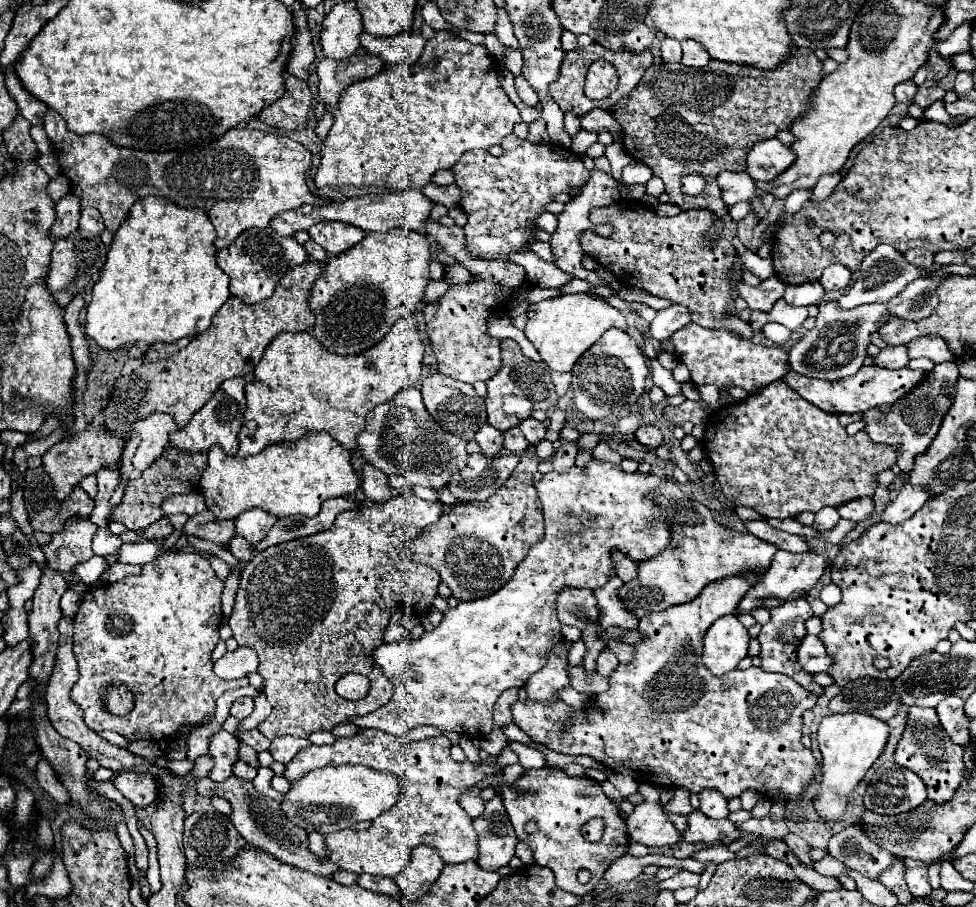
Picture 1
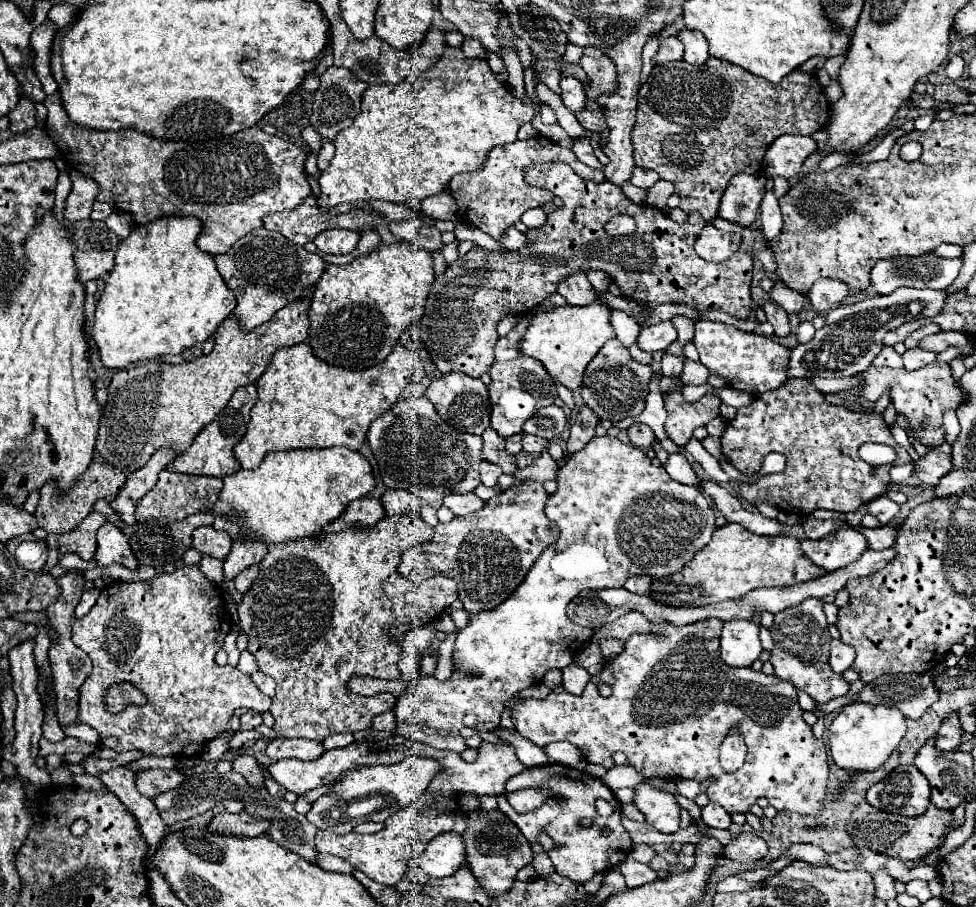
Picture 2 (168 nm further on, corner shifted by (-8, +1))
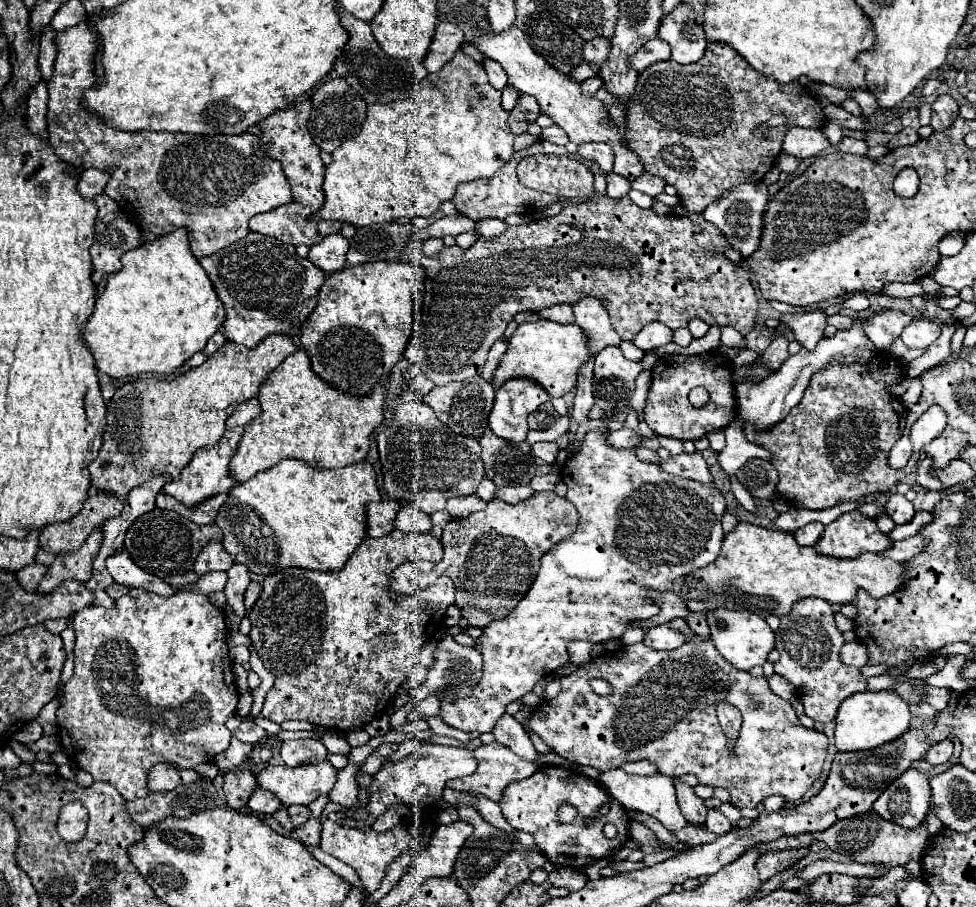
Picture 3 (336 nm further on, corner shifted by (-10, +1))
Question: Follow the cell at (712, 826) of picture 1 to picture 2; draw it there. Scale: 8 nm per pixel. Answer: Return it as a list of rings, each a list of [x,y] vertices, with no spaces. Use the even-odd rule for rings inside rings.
[[[738,833],[738,837],[728,847],[724,847],[724,851],[728,859],[734,859],[740,863],[762,861],[768,857],[766,841],[754,833]]]

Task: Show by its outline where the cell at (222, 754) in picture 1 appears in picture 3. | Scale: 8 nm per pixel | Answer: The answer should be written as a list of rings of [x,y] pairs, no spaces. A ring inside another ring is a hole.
[[[256,785],[250,801],[248,801],[248,807],[256,813],[274,813],[278,807],[280,807],[280,799],[276,799],[276,795],[272,795],[270,791],[264,791],[262,787]]]

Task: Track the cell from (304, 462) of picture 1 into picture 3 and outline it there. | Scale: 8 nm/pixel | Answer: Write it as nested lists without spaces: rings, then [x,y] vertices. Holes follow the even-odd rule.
[[[282,459],[274,467],[232,487],[228,491],[228,501],[216,515],[216,525],[224,535],[224,549],[232,553],[236,563],[248,565],[252,573],[270,575],[270,571],[280,571],[280,567],[332,571],[340,569],[366,537],[364,507],[368,501],[380,501],[376,473],[368,461],[346,465],[342,469],[324,469],[312,467],[302,459]]]

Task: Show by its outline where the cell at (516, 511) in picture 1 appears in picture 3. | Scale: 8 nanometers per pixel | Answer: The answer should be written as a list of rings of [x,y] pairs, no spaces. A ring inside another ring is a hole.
[[[536,491],[530,499],[520,501],[516,505],[508,505],[504,501],[494,499],[488,503],[484,511],[472,513],[462,519],[450,519],[448,525],[442,531],[442,545],[444,545],[444,557],[440,561],[406,561],[402,563],[394,575],[392,575],[392,591],[396,593],[416,593],[432,585],[440,575],[448,575],[454,581],[456,587],[456,605],[462,611],[462,617],[472,627],[486,627],[488,623],[502,619],[508,615],[516,603],[526,595],[532,581],[536,579],[536,573],[540,569],[540,557],[558,541],[572,535],[576,529],[576,509],[570,507],[570,503],[564,497],[558,497],[554,491]]]

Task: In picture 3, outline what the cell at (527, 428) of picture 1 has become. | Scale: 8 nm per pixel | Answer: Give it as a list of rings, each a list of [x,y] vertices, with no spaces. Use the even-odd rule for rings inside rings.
[[[542,403],[532,415],[528,415],[528,425],[530,429],[536,429],[536,431],[542,431],[542,429],[550,429],[556,421],[560,419],[560,415],[554,411],[552,403]]]

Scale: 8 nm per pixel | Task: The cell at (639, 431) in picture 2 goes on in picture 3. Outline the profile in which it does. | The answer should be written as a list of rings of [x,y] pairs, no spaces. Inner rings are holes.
[[[622,427],[620,431],[608,431],[606,435],[608,435],[608,443],[618,449],[634,449],[642,443],[638,433],[634,429],[626,429],[626,427]]]

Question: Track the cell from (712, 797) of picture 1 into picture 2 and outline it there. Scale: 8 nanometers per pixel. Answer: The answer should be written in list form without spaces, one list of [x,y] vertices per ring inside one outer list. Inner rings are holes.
[[[710,801],[706,807],[702,807],[702,821],[714,829],[730,829],[730,825],[732,825],[730,815],[714,801]]]

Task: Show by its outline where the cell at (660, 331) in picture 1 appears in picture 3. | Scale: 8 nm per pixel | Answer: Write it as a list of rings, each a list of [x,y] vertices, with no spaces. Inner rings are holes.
[[[650,323],[646,325],[634,339],[634,345],[642,351],[650,351],[656,347],[662,347],[672,341],[672,329],[664,323]]]

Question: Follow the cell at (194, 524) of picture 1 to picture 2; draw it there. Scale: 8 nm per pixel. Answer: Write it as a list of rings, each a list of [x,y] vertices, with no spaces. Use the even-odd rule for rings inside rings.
[[[198,527],[194,531],[192,547],[196,551],[200,551],[202,555],[210,555],[210,557],[216,557],[216,559],[224,561],[230,553],[232,539],[230,539],[230,535],[226,535],[222,531],[216,531],[214,527]]]

